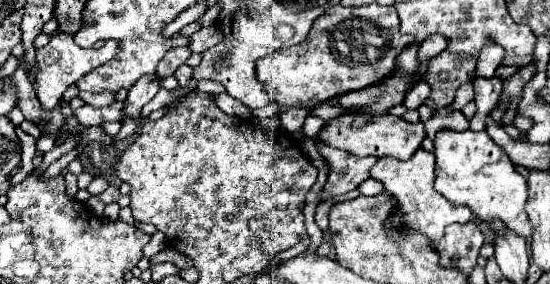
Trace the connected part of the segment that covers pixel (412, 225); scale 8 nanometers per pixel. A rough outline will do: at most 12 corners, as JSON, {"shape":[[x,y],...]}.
{"shape":[[434,154],[380,158],[370,176],[396,198],[390,224],[428,234],[470,222],[434,190]]}

